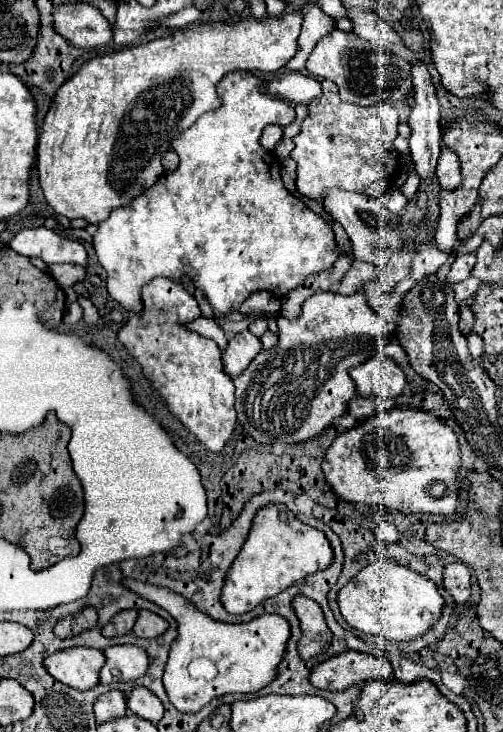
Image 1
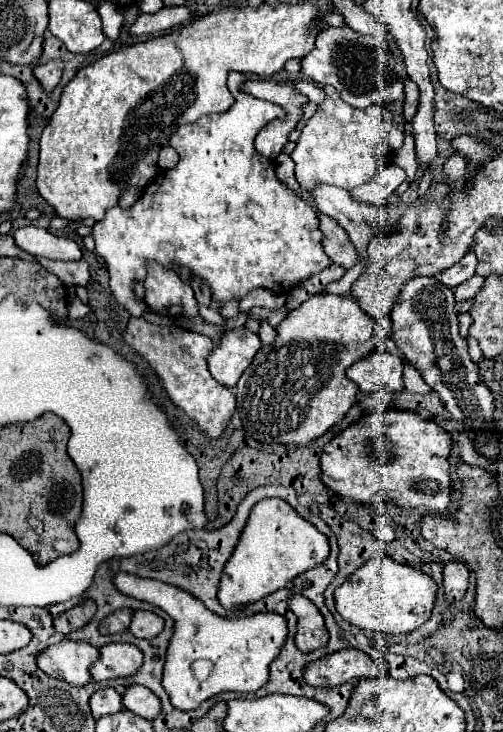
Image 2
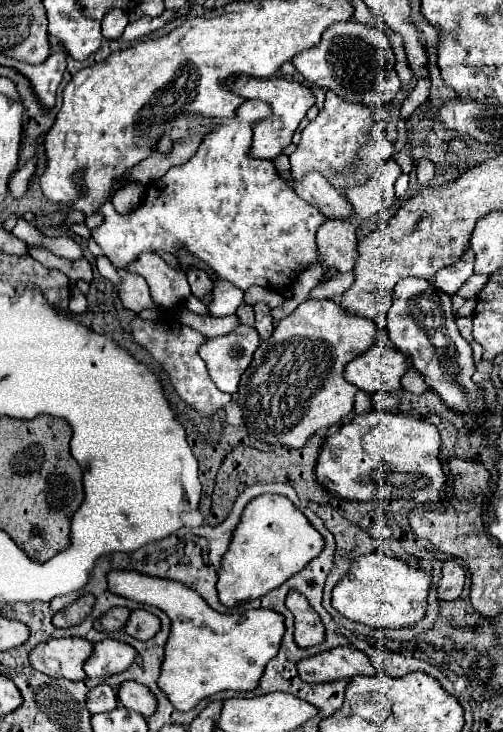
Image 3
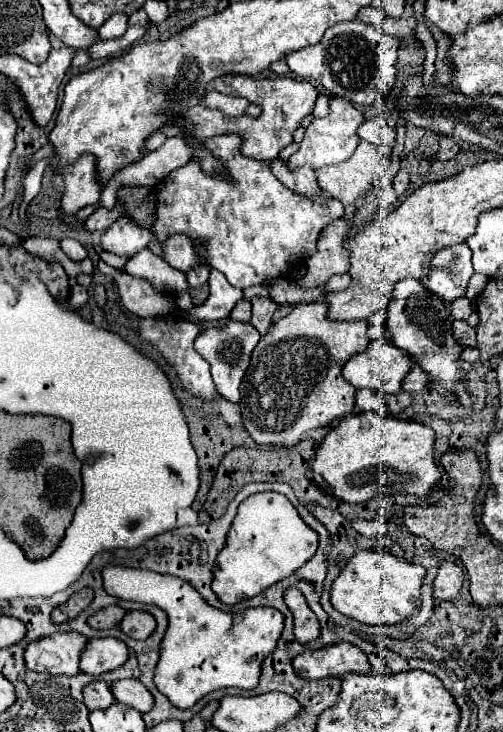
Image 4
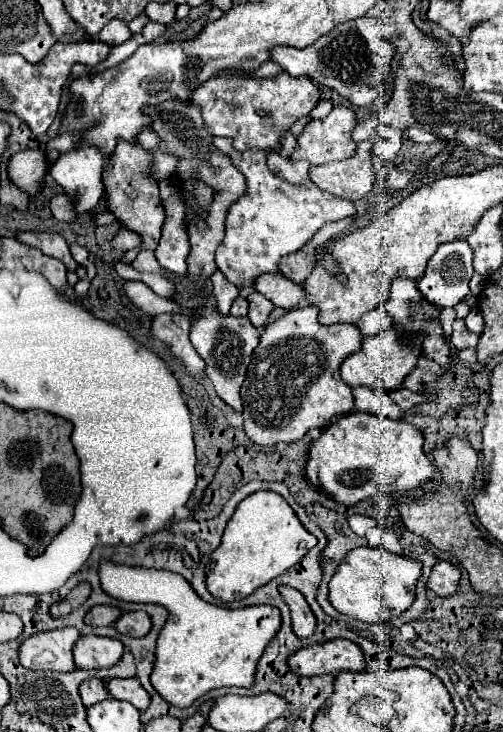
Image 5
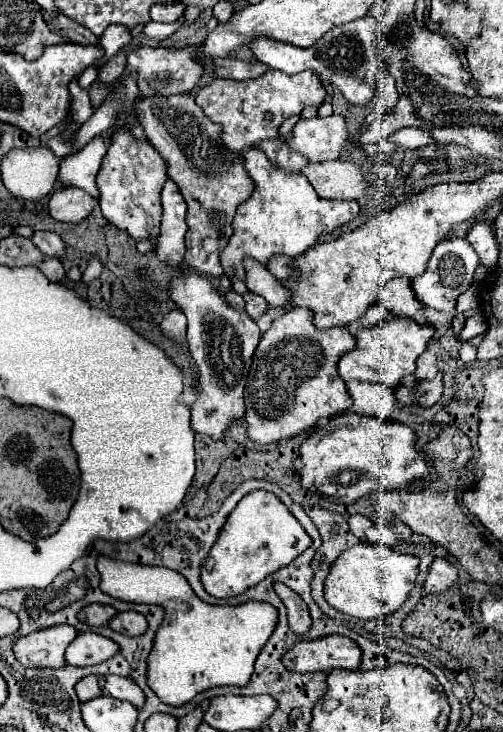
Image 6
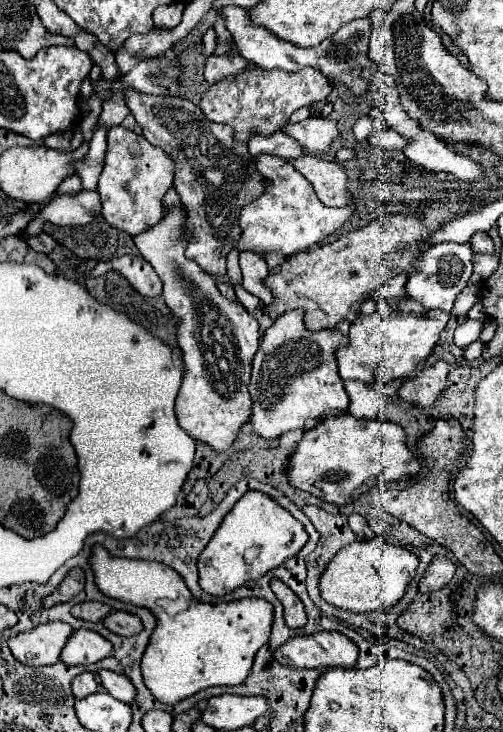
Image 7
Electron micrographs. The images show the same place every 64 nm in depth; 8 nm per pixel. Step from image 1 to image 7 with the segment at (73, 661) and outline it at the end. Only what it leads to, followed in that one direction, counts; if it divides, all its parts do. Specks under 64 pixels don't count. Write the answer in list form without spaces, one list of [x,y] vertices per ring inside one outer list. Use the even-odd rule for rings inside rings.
[[[46,622],[32,630],[20,632],[8,640],[16,660],[28,666],[46,666],[60,660],[60,650],[72,634],[70,624]]]

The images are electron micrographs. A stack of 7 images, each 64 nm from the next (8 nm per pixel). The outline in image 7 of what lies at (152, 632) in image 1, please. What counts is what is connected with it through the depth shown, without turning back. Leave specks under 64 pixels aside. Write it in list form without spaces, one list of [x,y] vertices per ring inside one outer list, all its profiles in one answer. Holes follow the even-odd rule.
[[[110,612],[102,620],[102,624],[118,636],[134,636],[134,634],[138,634],[138,630],[142,630],[140,618],[134,614],[128,614],[128,612]]]

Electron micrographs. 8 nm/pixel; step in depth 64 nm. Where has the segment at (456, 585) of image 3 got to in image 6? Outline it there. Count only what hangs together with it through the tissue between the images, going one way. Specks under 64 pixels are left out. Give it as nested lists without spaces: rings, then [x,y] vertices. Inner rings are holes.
[[[436,558],[430,566],[430,572],[424,582],[424,592],[426,594],[442,594],[448,590],[458,578],[458,570],[444,558]]]

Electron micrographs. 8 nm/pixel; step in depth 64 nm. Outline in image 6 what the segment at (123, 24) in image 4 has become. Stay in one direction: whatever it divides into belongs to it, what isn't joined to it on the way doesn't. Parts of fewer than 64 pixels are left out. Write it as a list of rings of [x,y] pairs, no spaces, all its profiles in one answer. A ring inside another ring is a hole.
[[[118,24],[108,26],[104,36],[100,38],[100,46],[106,50],[106,54],[104,54],[106,60],[110,60],[118,50],[122,50],[130,40],[132,40],[132,36],[130,36],[128,28],[118,26]]]

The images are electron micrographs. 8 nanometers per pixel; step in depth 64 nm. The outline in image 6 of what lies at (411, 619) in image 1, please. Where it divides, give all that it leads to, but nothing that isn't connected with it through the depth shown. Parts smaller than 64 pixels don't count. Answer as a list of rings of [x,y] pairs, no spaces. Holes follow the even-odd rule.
[[[360,542],[344,550],[324,580],[324,598],[336,610],[356,618],[376,618],[398,610],[418,576],[418,558],[400,554],[384,544]]]

